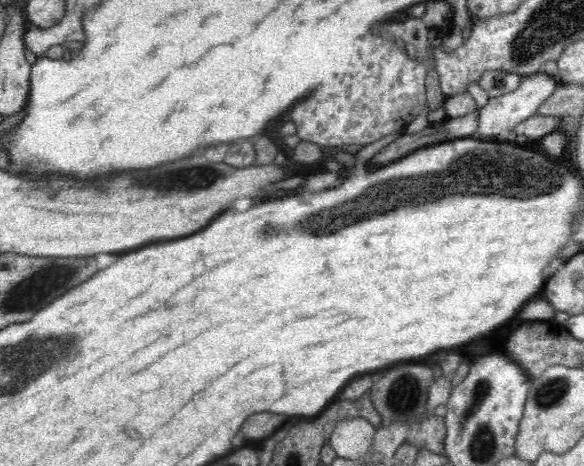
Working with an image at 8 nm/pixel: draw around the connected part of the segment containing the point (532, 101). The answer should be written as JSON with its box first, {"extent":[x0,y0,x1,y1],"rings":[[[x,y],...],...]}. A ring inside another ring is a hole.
{"extent":[474,71,563,140],"rings":[[[545,71],[523,76],[521,85],[515,91],[504,93],[499,97],[489,98],[488,103],[478,109],[477,131],[474,136],[490,140],[492,137],[496,138],[501,131],[513,130],[515,125],[519,125],[528,117],[534,116],[539,105],[562,84],[563,82],[558,76],[547,76]]]}

